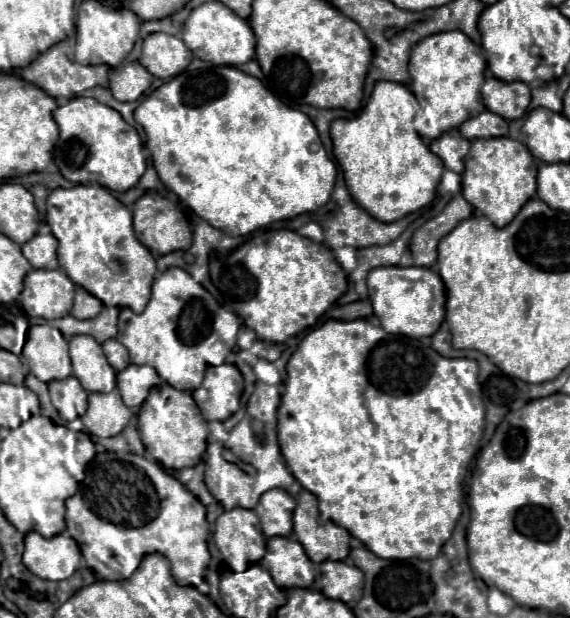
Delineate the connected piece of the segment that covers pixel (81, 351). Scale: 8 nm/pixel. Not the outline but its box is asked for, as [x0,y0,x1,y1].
[69,336,115,392]

